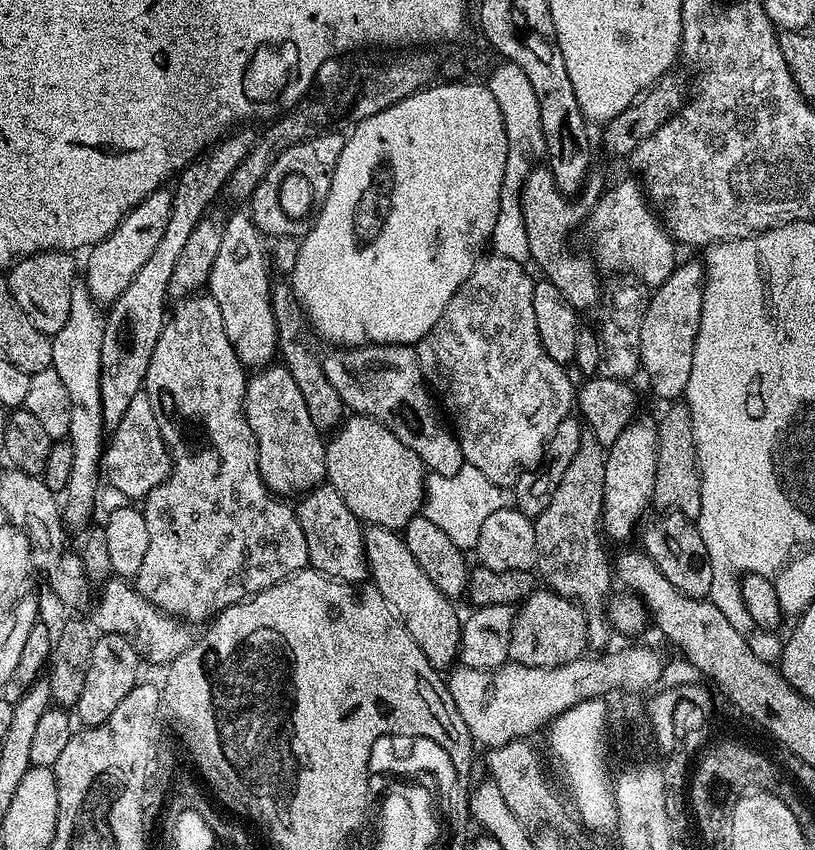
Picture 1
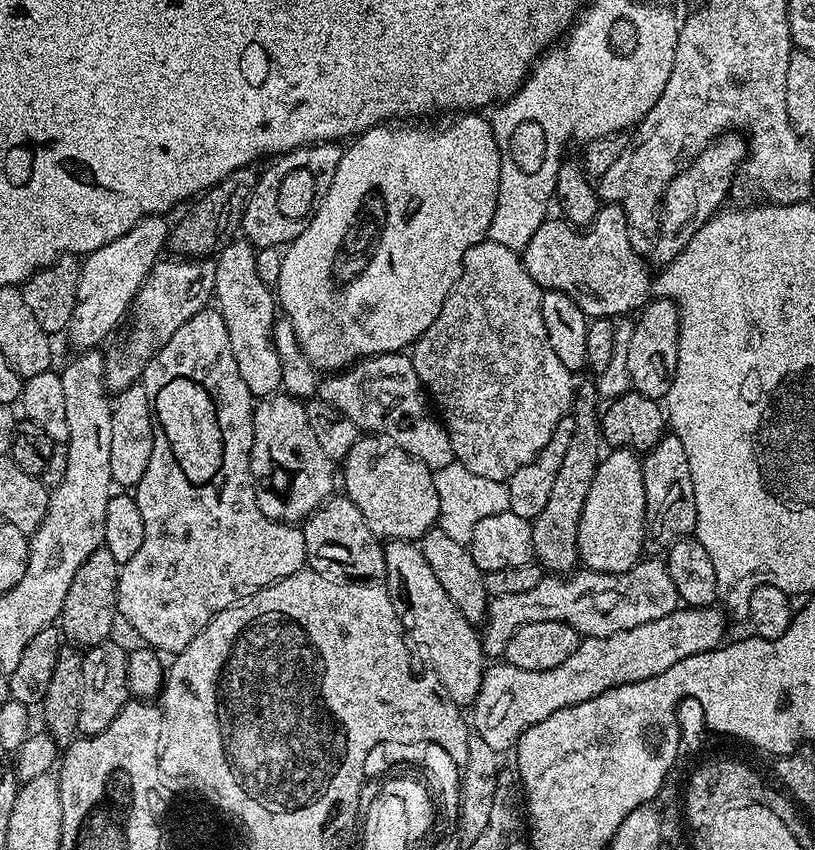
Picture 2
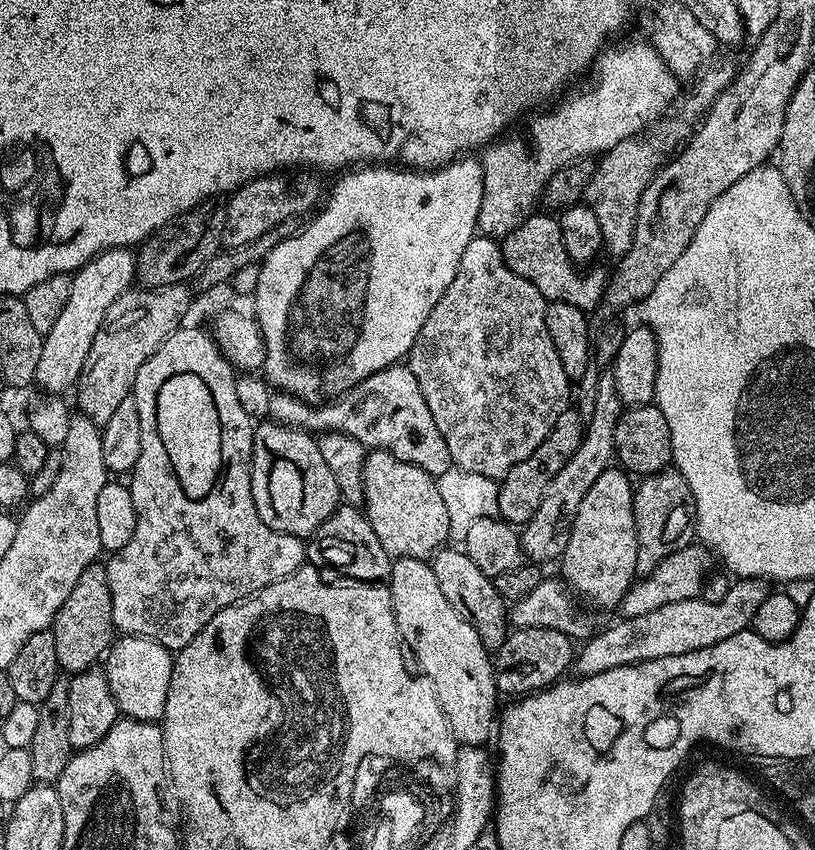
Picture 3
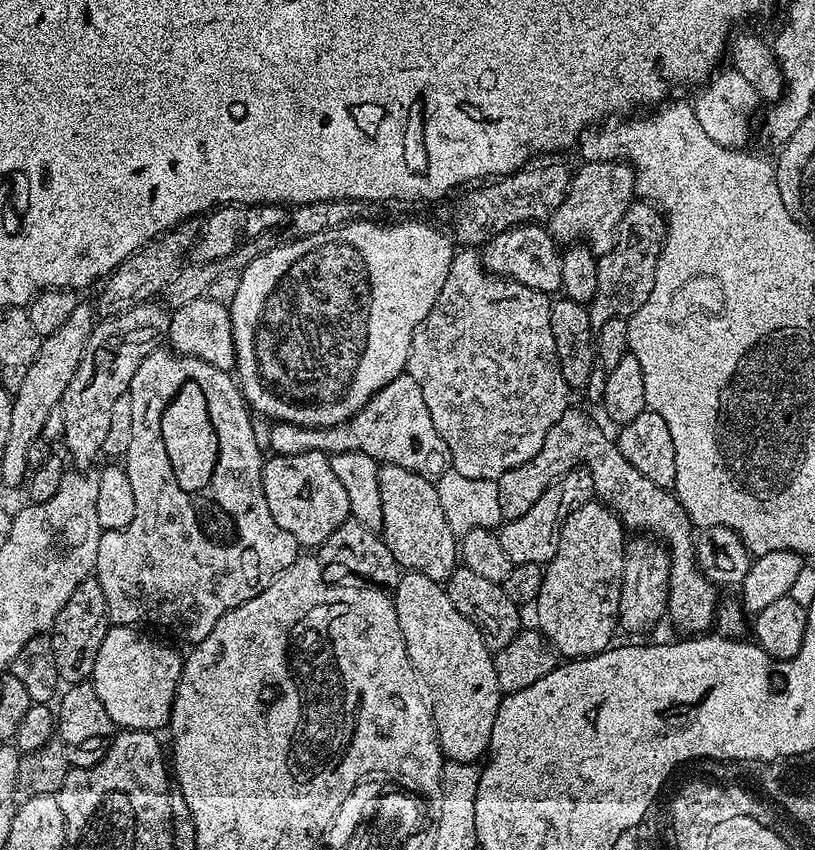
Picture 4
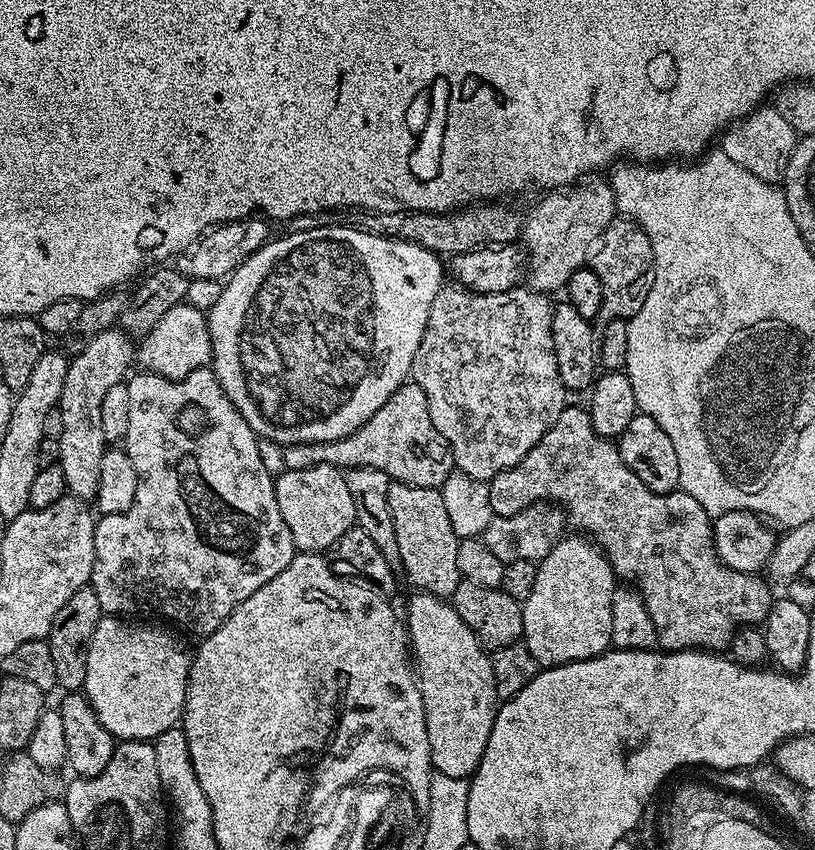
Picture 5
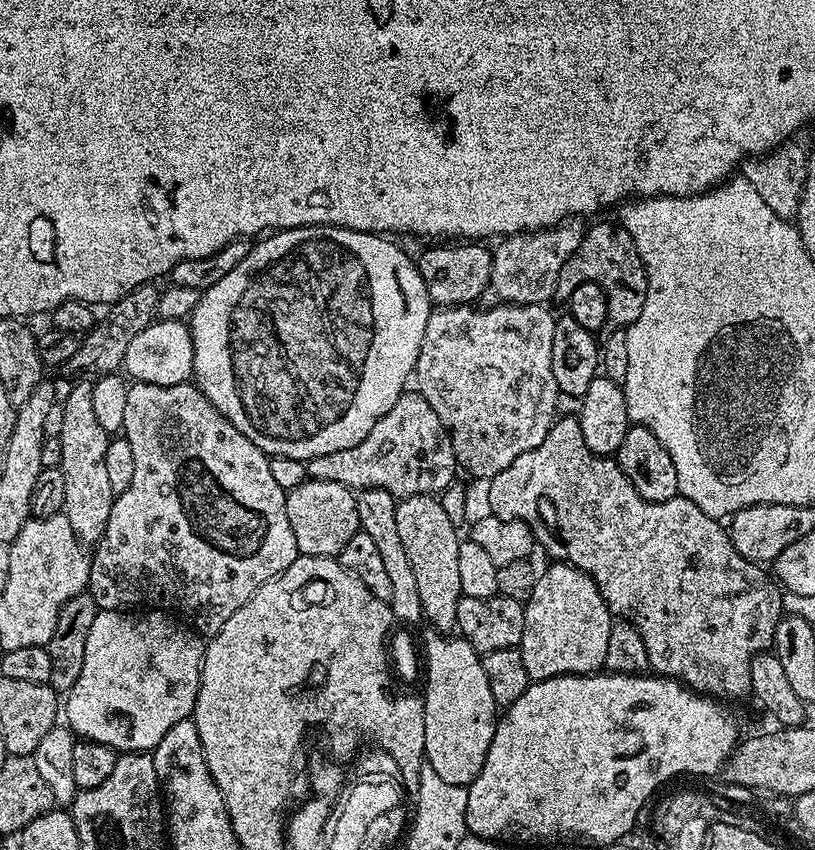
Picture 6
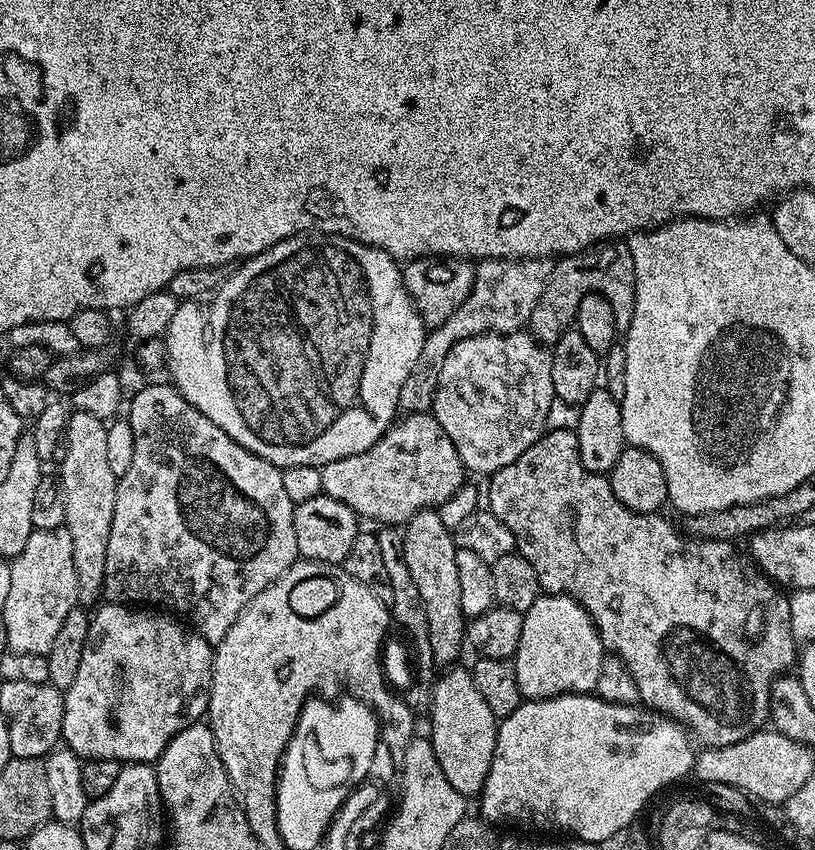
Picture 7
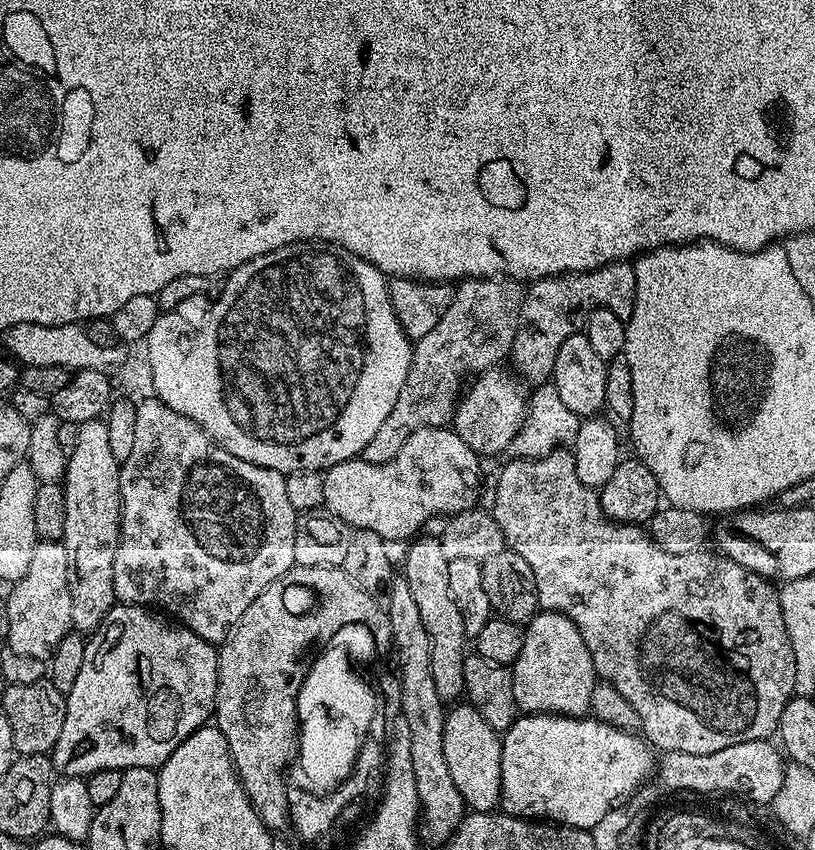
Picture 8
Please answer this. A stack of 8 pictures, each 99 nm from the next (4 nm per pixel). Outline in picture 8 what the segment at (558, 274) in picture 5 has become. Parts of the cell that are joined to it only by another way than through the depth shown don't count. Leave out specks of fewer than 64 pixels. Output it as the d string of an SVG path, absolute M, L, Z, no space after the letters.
M511 278L459 281L446 314L442 314L442 322L438 322L426 338L415 341L410 370L398 394L398 402L394 402L390 418L382 422L382 430L370 438L362 453L363 459L375 464L390 462L414 430L442 428L451 421L469 377L497 367L503 361L500 359L511 353L524 293L521 281Z

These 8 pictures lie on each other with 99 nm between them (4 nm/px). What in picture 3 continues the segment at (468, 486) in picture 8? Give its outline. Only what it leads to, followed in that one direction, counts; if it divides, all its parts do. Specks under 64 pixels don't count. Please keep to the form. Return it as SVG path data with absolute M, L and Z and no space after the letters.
M404 362L370 374L370 378L358 382L343 396L323 404L307 404L286 392L273 391L268 416L277 424L313 434L350 434L350 438L358 438L365 448L386 450L394 454L394 458L402 458L402 462L410 462L437 478L453 467L450 450L446 450L446 438L438 434L434 414L430 414L430 406L426 406L426 398L422 398L422 390L418 390L418 378L414 378Z

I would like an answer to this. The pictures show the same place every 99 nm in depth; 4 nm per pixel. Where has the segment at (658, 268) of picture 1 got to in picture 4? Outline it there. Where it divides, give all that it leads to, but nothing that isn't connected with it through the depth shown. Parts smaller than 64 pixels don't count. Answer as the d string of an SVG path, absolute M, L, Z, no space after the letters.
M533 222L519 224L516 228L490 238L490 242L483 245L480 261L484 264L485 270L493 276L503 276L505 280L513 280L545 294L556 294L560 292L562 282L560 253L561 249L552 239L552 233L547 227Z

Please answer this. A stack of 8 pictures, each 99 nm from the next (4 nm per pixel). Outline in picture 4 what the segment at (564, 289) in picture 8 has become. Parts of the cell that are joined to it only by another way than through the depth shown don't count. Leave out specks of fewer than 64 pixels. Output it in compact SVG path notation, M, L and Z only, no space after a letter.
M634 202L622 214L622 222L616 227L616 241L606 255L598 259L598 294L594 294L591 304L587 305L588 313L597 325L610 322L610 318L630 317L636 313L638 306L650 298L650 290L654 290L654 270L660 257L660 248L664 244L666 221L659 208L647 202Z

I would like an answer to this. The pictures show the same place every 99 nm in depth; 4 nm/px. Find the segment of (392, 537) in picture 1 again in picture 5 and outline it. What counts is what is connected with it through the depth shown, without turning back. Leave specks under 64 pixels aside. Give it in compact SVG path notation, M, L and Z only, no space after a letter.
M417 591L408 600L406 631L410 641L410 652L414 657L414 668L418 673L420 693L424 699L426 734L430 738L430 758L435 771L450 774L450 778L468 780L476 772L482 754L486 754L486 742L490 742L490 730L494 726L498 697L491 655L478 642L478 638L458 618L447 599L429 592Z

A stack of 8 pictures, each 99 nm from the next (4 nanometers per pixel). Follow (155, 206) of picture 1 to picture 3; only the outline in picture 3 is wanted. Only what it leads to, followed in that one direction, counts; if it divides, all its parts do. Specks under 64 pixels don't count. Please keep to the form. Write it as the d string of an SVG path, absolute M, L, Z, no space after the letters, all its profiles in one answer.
M111 248L105 252L99 252L92 257L90 262L86 262L81 268L76 269L72 276L70 286L70 298L66 301L66 306L62 309L62 315L54 321L54 326L43 336L42 355L38 357L38 370L36 371L35 383L41 384L45 388L45 393L60 394L63 388L75 389L77 380L80 379L82 370L86 366L86 354L90 354L90 345L94 343L94 334L102 326L110 306L124 292L133 287L136 280L136 252L132 248Z

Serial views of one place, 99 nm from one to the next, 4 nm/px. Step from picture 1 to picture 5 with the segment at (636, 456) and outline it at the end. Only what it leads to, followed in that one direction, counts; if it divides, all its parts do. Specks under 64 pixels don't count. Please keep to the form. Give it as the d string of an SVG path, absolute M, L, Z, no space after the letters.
M568 534L561 538L552 547L550 554L546 554L546 558L536 564L534 590L530 590L530 598L522 601L524 609L522 642L536 659L537 665L544 668L556 668L560 664L600 656L609 651L612 643L610 606L612 605L612 595L618 587L618 577L612 571L610 562L604 557L603 551L587 535L572 535L576 536Z

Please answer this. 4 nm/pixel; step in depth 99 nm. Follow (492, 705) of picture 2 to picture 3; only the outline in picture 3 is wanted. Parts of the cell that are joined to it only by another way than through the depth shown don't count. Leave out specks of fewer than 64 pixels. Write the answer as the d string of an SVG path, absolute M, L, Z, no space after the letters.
M737 579L729 583L726 598L721 602L706 602L703 597L670 602L647 614L627 616L614 626L593 633L583 643L583 648L574 660L575 671L589 676L613 669L614 666L640 664L654 658L672 657L674 654L690 653L692 650L705 649L724 638L747 631L758 612L758 607L768 597L770 588L765 581Z

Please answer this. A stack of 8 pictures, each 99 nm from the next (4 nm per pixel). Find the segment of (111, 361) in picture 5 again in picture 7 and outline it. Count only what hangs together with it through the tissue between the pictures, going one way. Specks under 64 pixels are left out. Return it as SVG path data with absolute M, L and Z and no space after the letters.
M73 411L64 427L66 458L58 466L60 488L66 498L64 527L74 542L74 570L78 570L79 603L95 605L104 591L106 542L110 542L110 522L114 522L114 498L117 476L106 459L108 424L94 414Z

